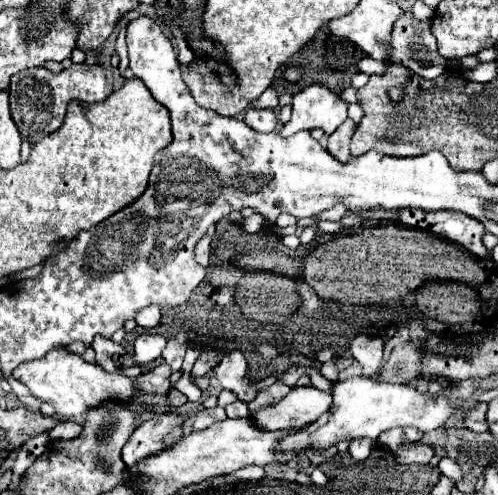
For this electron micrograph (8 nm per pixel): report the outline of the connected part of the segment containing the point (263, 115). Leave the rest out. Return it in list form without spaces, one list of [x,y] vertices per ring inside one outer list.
[[[250,107],[250,109],[246,111],[244,123],[246,123],[246,125],[250,125],[252,129],[256,129],[256,131],[268,133],[268,131],[276,129],[278,119],[276,119],[274,109],[254,109],[254,107]]]

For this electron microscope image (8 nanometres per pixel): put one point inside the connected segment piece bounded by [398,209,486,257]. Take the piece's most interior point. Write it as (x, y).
(463, 229)

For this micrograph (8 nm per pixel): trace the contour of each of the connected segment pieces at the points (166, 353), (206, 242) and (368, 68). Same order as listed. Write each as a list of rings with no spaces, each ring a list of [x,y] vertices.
[[[180,332],[168,341],[166,349],[162,351],[162,357],[172,369],[180,369],[188,347],[189,343],[186,334]]]
[[[202,237],[200,243],[196,245],[196,261],[200,261],[200,265],[208,267],[210,265],[210,237]]]
[[[364,57],[364,59],[358,61],[358,69],[360,69],[360,73],[376,75],[376,73],[382,73],[382,71],[384,71],[384,63],[380,63],[380,61],[372,61],[370,57]]]

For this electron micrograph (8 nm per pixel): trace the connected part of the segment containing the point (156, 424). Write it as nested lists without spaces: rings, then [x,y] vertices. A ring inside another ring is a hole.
[[[162,411],[140,423],[128,443],[122,449],[122,459],[126,465],[136,465],[156,453],[174,447],[182,439],[182,427],[176,425],[176,413]]]

